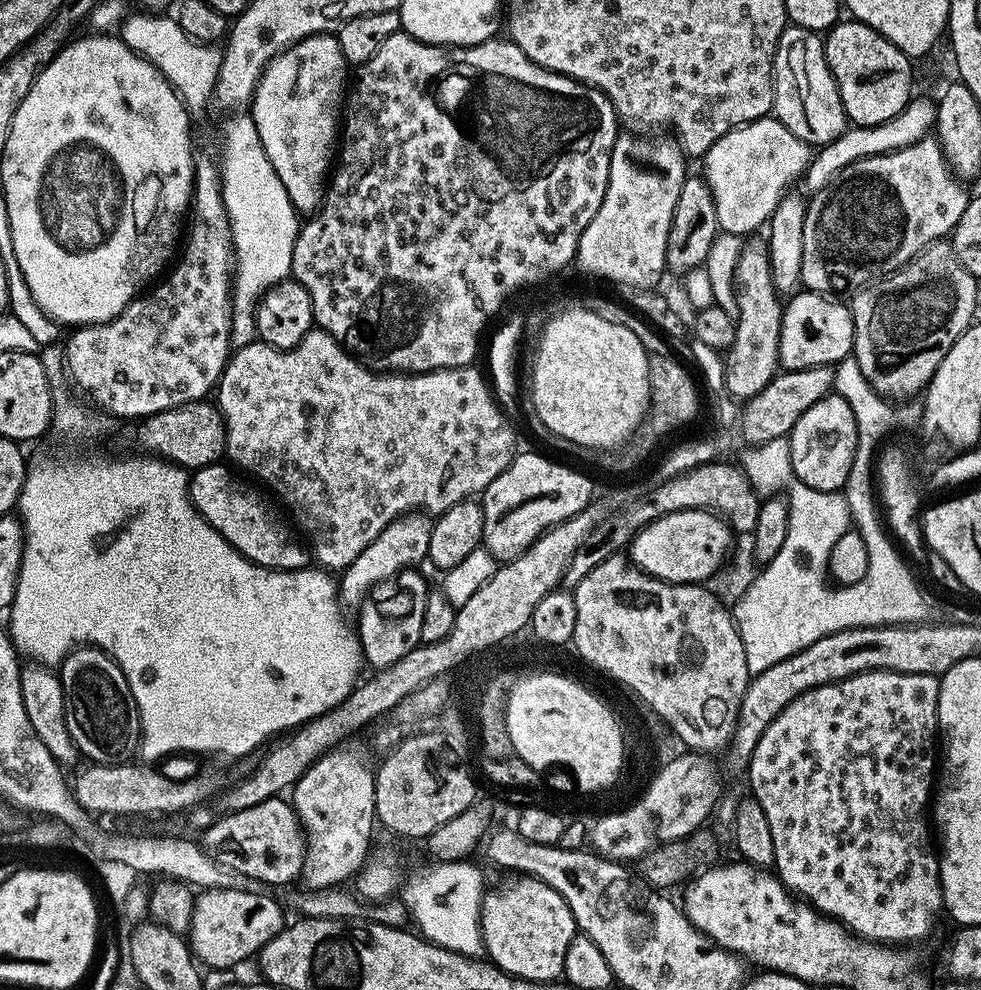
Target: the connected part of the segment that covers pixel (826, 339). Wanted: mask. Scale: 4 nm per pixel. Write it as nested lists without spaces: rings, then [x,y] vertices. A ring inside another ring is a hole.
[[[807,290],[795,293],[783,307],[779,336],[779,365],[785,371],[822,364],[837,364],[851,355],[853,318],[851,309],[823,293]]]

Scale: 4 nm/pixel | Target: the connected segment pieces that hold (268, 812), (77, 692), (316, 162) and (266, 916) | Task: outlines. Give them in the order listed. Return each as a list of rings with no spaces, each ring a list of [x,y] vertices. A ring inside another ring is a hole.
[[[271,796],[266,802],[258,802],[258,806],[253,808],[230,812],[213,819],[212,824],[202,833],[202,848],[217,863],[236,870],[239,874],[246,874],[247,878],[257,879],[267,886],[288,886],[295,881],[292,880],[295,876],[297,879],[303,873],[306,833],[301,828],[291,803],[280,796]]]
[[[77,646],[64,657],[58,675],[66,694],[66,722],[81,757],[98,764],[126,764],[137,755],[142,719],[134,694],[116,661],[101,648]]]
[[[332,34],[307,36],[302,42],[278,53],[260,76],[256,95],[252,97],[250,115],[262,138],[266,158],[270,160],[274,174],[278,174],[297,213],[315,213],[322,203],[322,193],[334,164],[334,149],[337,147],[338,133],[342,128],[342,105],[346,99],[346,85],[349,80],[348,59],[342,54],[339,39]]]
[[[209,888],[198,896],[192,909],[190,947],[193,957],[205,969],[232,968],[251,956],[253,959],[266,942],[273,940],[286,926],[285,909],[279,899],[268,892]]]

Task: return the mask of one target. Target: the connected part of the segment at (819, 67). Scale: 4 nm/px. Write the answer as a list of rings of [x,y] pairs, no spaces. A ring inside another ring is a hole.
[[[795,26],[785,27],[784,32],[780,35],[780,41],[774,54],[772,83],[775,85],[775,107],[777,109],[784,108],[785,114],[783,113],[782,119],[786,127],[795,136],[802,138],[810,146],[823,146],[844,133],[846,117],[842,106],[842,98],[835,80],[832,79],[832,71],[828,69],[828,63],[824,60],[824,41],[817,33]]]

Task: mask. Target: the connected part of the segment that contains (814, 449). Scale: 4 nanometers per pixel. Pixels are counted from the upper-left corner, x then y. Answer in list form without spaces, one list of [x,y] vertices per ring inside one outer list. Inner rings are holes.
[[[829,394],[814,402],[814,406],[798,418],[787,441],[787,459],[792,465],[792,473],[803,484],[823,492],[840,492],[845,487],[855,456],[856,424],[850,406],[842,397]]]

